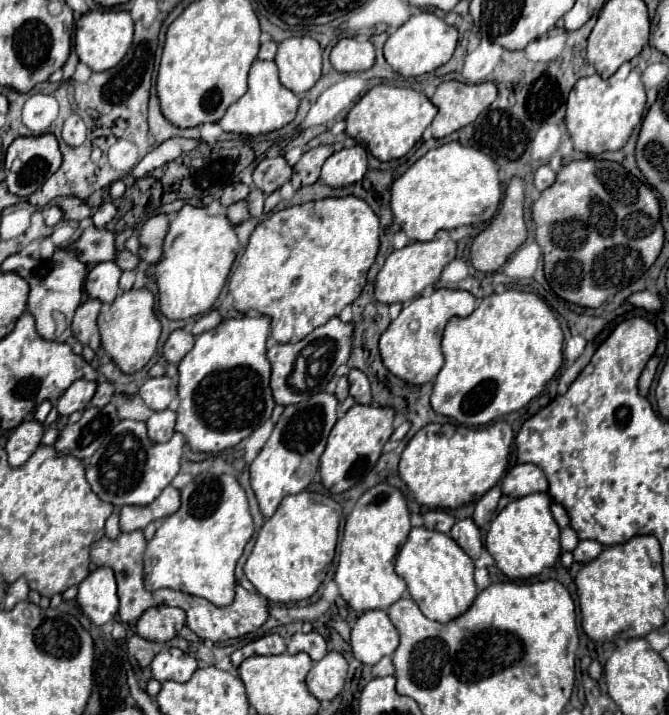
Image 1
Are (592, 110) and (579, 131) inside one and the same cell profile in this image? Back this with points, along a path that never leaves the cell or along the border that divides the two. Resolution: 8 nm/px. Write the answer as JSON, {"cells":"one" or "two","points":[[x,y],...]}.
{"cells":"one","points":[[589,122]]}

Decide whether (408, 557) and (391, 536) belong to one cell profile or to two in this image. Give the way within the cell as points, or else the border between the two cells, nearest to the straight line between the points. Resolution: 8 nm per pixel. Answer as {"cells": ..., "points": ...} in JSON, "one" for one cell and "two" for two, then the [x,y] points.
{"cells":"two","points":[[406,595],[406,581],[396,573],[395,560],[402,545],[406,542],[412,527]]}

